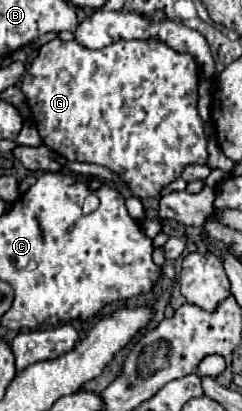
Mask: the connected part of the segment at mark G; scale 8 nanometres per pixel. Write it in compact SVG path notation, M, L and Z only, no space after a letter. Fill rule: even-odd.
M55 38L41 46L21 80L21 90L41 140L69 162L89 162L113 170L141 200L157 196L161 188L181 178L185 166L207 164L207 140L197 112L197 88L199 68L195 58L169 48L157 38L121 40L103 50L87 50L75 40L61 42Z

